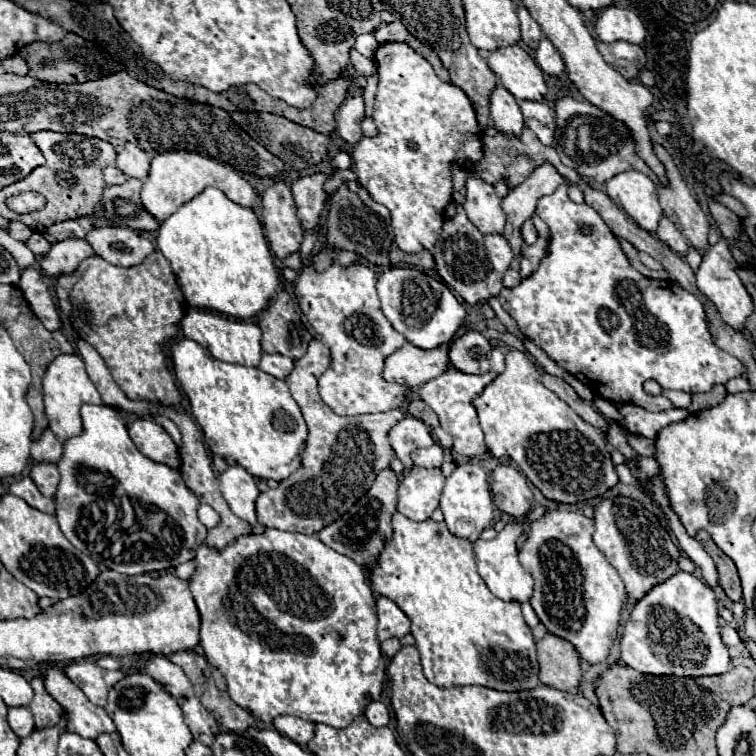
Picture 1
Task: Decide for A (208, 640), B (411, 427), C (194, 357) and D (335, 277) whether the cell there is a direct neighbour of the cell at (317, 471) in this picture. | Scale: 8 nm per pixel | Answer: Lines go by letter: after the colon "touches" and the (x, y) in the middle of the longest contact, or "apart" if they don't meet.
A: touches (290, 532)
B: touches (388, 438)
C: touches (301, 414)
D: touches (325, 402)

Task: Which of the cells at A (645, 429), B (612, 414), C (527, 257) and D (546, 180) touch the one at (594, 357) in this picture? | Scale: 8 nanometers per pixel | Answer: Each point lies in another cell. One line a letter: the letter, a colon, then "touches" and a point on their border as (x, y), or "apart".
A: touches (645, 408)
B: touches (605, 399)
C: touches (539, 261)
D: touches (547, 195)

